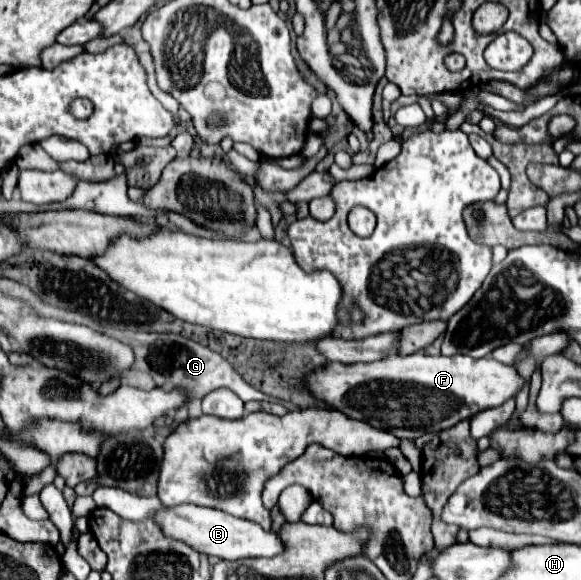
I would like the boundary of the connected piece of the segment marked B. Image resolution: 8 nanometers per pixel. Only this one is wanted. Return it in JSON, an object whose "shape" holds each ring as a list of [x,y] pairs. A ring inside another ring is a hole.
{"shape":[[[181,504],[177,508],[163,508],[155,516],[155,520],[167,536],[183,540],[185,544],[197,548],[199,552],[203,552],[207,556],[219,556],[223,560],[267,558],[267,556],[279,556],[285,550],[285,544],[277,532],[263,530],[257,522],[249,522],[249,520],[225,514],[217,508]]]}

